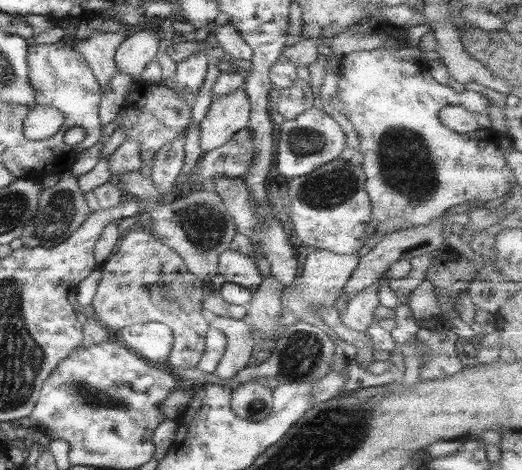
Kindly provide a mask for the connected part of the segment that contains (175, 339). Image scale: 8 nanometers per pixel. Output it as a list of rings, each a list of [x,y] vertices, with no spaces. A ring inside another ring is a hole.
[[[140,227],[135,229],[135,231],[131,231],[124,235],[121,240],[119,241],[119,245],[117,248],[114,248],[112,254],[100,263],[97,267],[100,273],[99,281],[97,282],[95,294],[92,297],[90,302],[91,309],[93,309],[93,318],[92,320],[98,322],[101,327],[105,327],[107,329],[111,329],[111,331],[115,331],[116,333],[125,326],[131,324],[140,324],[145,322],[157,322],[165,324],[169,329],[172,331],[172,347],[171,351],[169,351],[169,355],[166,359],[169,365],[173,365],[173,367],[181,367],[183,369],[187,369],[190,367],[195,367],[199,358],[204,350],[204,339],[205,339],[205,332],[208,328],[208,323],[206,319],[203,317],[202,314],[202,305],[200,304],[202,301],[203,296],[205,295],[205,291],[202,288],[202,281],[198,280],[191,272],[186,270],[184,266],[183,260],[177,255],[172,249],[169,249],[166,245],[163,245],[157,238],[153,238],[152,234],[141,229]]]

